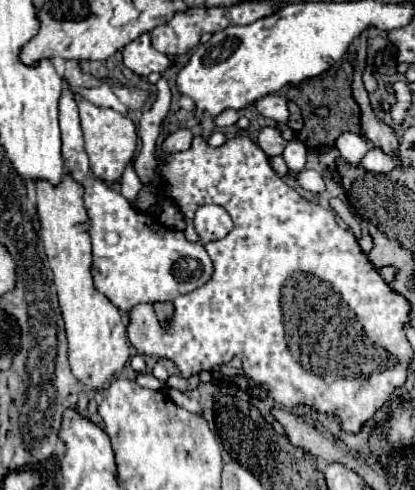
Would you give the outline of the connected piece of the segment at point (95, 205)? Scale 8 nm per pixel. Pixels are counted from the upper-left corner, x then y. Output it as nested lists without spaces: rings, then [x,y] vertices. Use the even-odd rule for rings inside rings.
[[[68,89],[62,91],[60,99],[60,129],[64,169],[84,189],[84,207],[88,213],[86,225],[94,257],[94,287],[106,295],[114,307],[120,311],[130,311],[138,303],[174,301],[178,295],[204,285],[212,275],[212,261],[202,243],[190,243],[182,231],[162,227],[146,213],[134,209],[120,191],[90,173],[76,99]]]

